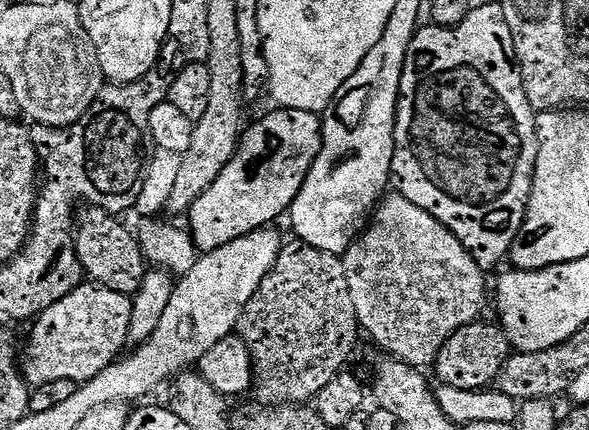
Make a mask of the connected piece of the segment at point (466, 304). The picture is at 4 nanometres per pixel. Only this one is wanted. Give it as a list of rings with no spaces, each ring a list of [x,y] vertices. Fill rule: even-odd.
[[[392,192],[389,193],[378,205],[362,235],[359,235],[349,251],[345,253],[342,259],[342,265],[345,268],[345,277],[348,278],[348,286],[352,294],[352,306],[356,306],[358,322],[363,333],[366,332],[382,347],[381,351],[387,355],[393,356],[395,360],[402,360],[406,364],[411,364],[413,368],[423,370],[429,369],[433,365],[434,359],[440,354],[444,342],[456,334],[464,326],[475,323],[481,314],[481,308],[488,300],[486,294],[485,271],[476,263],[467,251],[464,250],[463,244],[459,242],[444,225],[437,222],[427,211],[421,210],[414,202],[409,202],[402,195]]]

